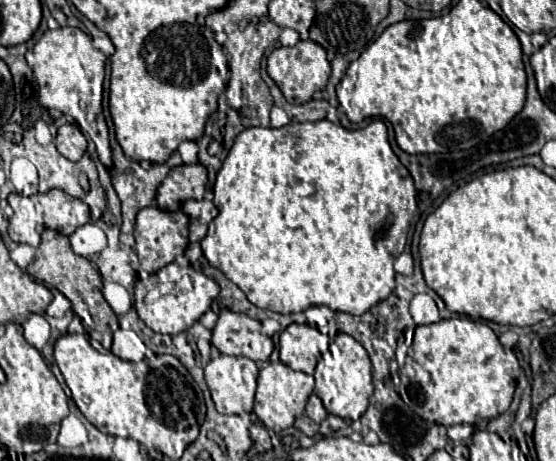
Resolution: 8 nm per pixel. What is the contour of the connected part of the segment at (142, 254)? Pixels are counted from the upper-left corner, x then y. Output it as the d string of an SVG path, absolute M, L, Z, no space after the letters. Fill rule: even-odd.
M144 207L138 217L136 217L136 227L134 227L134 237L136 245L134 251L138 255L140 267L148 273L160 271L164 265L172 263L176 255L182 255L188 247L188 217L182 211L162 211L158 207Z

